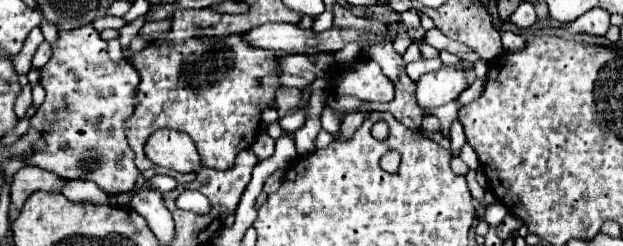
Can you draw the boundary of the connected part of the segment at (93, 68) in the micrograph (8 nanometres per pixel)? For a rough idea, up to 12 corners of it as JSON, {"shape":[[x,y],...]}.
{"shape":[[91,24],[59,32],[25,164],[131,192],[137,70]]}

